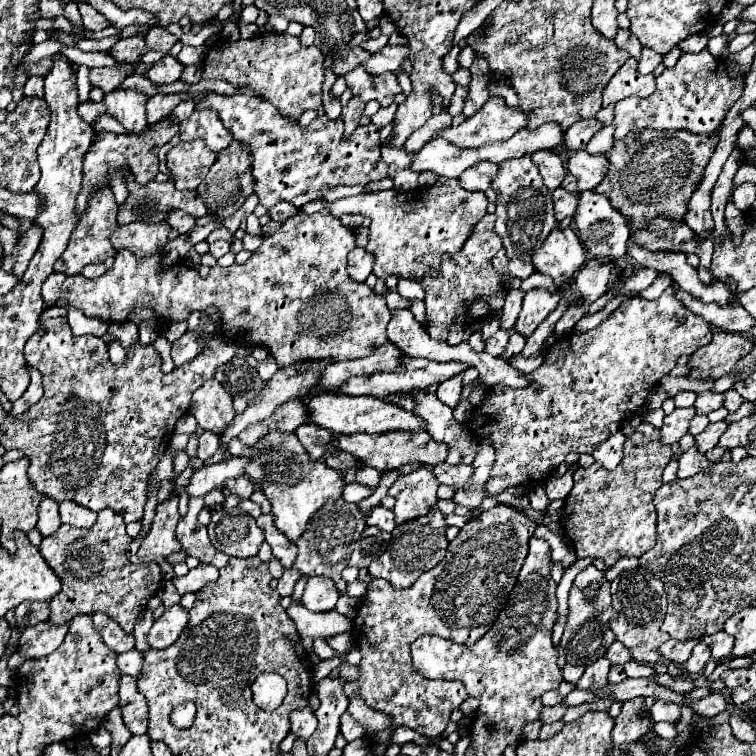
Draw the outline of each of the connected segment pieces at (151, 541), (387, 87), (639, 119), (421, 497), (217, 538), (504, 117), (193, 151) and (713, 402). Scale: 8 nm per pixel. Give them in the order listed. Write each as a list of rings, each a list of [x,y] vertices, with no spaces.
[[[171,495],[167,501],[157,505],[157,513],[151,525],[149,535],[143,539],[137,557],[169,557],[171,553],[179,551],[181,545],[175,541],[175,525],[179,521],[179,511],[177,511],[177,495]]]
[[[357,67],[345,75],[345,81],[347,81],[347,89],[351,89],[353,97],[361,99],[363,103],[375,99],[381,103],[381,107],[391,105],[395,95],[401,93],[401,85],[397,81],[397,75],[393,75],[393,73],[371,75],[371,73],[365,73],[363,67]]]
[[[703,49],[701,53],[683,53],[675,67],[665,69],[659,77],[655,77],[655,83],[657,89],[647,99],[631,97],[615,105],[613,139],[623,139],[629,133],[643,129],[657,131],[687,129],[689,133],[711,135],[721,125],[725,113],[743,93],[743,81],[727,77],[725,65],[717,61],[707,49]]]
[[[419,469],[411,475],[399,477],[389,487],[389,495],[395,497],[397,503],[397,523],[419,517],[427,513],[427,509],[437,507],[437,487],[439,483],[429,469]]]
[[[219,509],[207,525],[211,543],[231,557],[253,557],[265,541],[263,529],[241,509]]]
[[[489,97],[489,101],[475,115],[467,117],[457,129],[451,127],[443,133],[461,149],[479,149],[487,143],[507,141],[523,127],[527,127],[523,111],[507,107],[501,97]]]
[[[201,139],[177,143],[167,153],[167,167],[173,173],[173,183],[177,189],[197,189],[205,179],[209,167],[215,163],[217,155],[203,145]]]
[[[703,391],[697,395],[697,401],[695,401],[695,411],[697,413],[711,413],[715,409],[723,407],[723,395],[721,393],[713,393],[713,391]]]

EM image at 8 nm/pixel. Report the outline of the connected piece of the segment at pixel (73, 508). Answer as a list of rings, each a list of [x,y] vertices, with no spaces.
[[[75,501],[59,503],[59,513],[61,513],[61,523],[73,525],[73,527],[91,527],[97,521],[97,513],[91,513],[89,509],[75,505]]]

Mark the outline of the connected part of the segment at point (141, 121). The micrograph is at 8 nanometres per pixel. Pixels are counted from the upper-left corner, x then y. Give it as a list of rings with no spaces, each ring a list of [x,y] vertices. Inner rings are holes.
[[[115,89],[103,97],[107,113],[115,117],[129,133],[141,133],[147,127],[145,101],[147,95],[131,89]]]

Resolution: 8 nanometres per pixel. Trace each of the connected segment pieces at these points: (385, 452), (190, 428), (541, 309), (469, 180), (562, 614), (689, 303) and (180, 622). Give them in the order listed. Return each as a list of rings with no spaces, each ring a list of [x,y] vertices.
[[[423,431],[423,433],[379,433],[379,435],[359,433],[359,435],[351,435],[351,437],[347,437],[347,435],[335,437],[335,441],[341,451],[351,453],[361,463],[365,463],[377,471],[391,471],[405,463],[417,463],[417,461],[437,465],[437,463],[445,461],[445,457],[447,457],[447,445],[435,443],[427,431]]]
[[[187,413],[177,421],[175,433],[195,433],[195,429],[197,429],[197,421],[195,421],[195,417],[191,413]]]
[[[545,289],[527,291],[523,299],[523,309],[515,323],[515,331],[521,333],[523,337],[531,337],[539,323],[545,321],[547,315],[557,307],[559,299],[561,299],[559,293],[549,293]]]
[[[481,161],[481,163],[475,163],[473,167],[465,169],[459,177],[459,183],[463,189],[469,189],[469,191],[485,191],[487,187],[491,187],[491,181],[495,179],[497,173],[499,173],[497,163]]]
[[[583,558],[576,560],[570,567],[564,570],[563,576],[558,583],[556,590],[556,597],[558,601],[558,616],[553,627],[552,641],[554,647],[560,645],[560,640],[564,631],[564,627],[568,616],[568,595],[571,589],[572,583],[577,576],[585,567],[588,567],[593,563],[591,558]]]
[[[675,283],[675,295],[679,297],[679,301],[689,309],[693,311],[695,315],[701,315],[711,327],[721,327],[725,331],[731,331],[731,333],[751,333],[753,325],[755,325],[755,319],[737,303],[737,305],[703,305],[701,301],[695,301],[693,297],[687,297],[687,293],[683,293]]]
[[[171,605],[159,619],[155,619],[149,631],[149,645],[153,649],[169,647],[181,635],[185,625],[187,625],[187,609],[183,609],[181,605]]]

